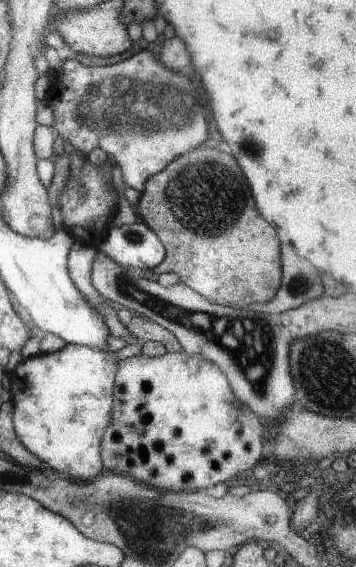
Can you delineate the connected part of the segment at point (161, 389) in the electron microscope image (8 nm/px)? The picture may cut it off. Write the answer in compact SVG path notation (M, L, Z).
M184 350L177 353L167 351L159 357L147 357L140 353L139 355L130 355L121 360L116 374L116 384L114 385L113 394L113 413L110 414L110 420L106 427L105 433L101 438L101 459L102 464L106 466L108 471L116 471L120 474L132 477L134 480L150 485L158 490L178 492L197 492L200 488L208 488L214 486L218 482L224 482L228 478L232 478L234 474L246 472L248 468L252 468L256 464L256 460L260 460L262 454L262 434L264 434L264 426L258 420L255 412L248 408L246 403L242 404L241 399L233 393L233 387L230 386L229 379L226 375L208 359L200 355L188 355Z

